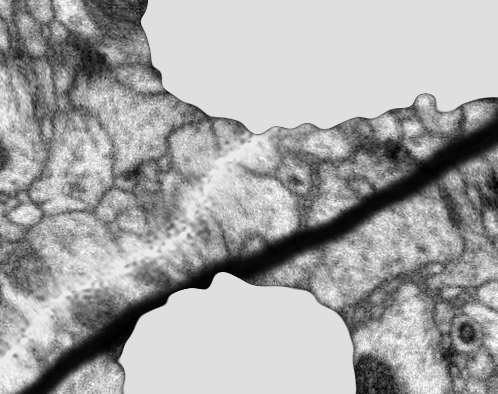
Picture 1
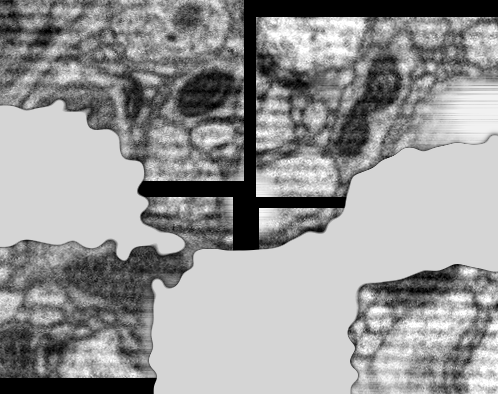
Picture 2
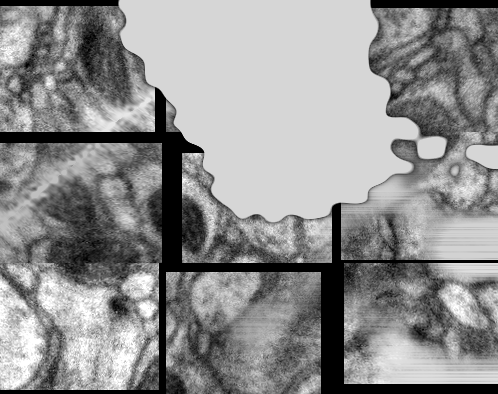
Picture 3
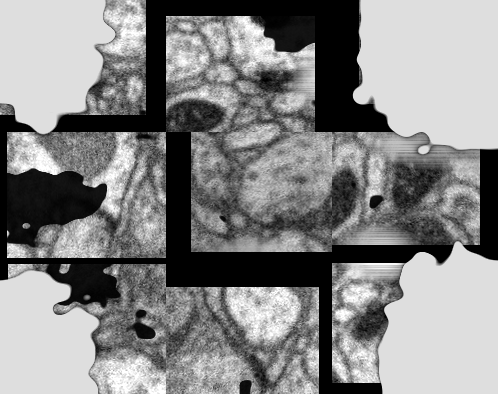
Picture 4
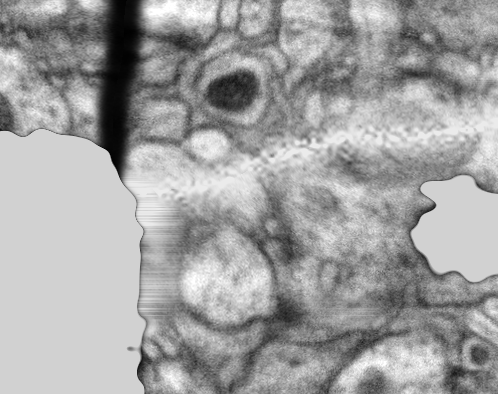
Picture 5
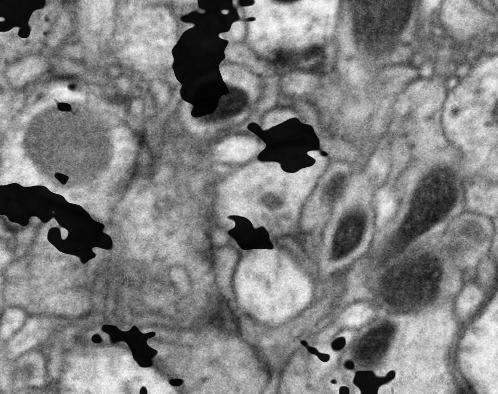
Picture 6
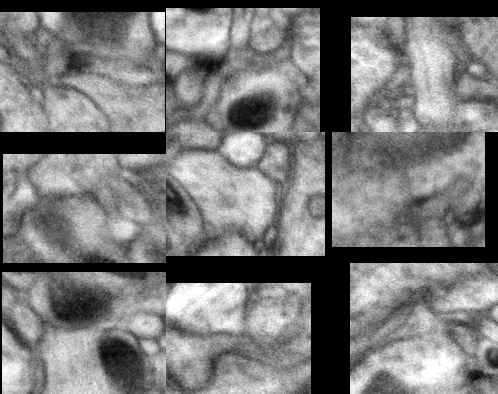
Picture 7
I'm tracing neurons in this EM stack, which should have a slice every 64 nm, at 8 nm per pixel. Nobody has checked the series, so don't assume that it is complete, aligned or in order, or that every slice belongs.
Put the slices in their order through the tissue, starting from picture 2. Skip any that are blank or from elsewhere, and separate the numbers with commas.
2, 3, 4, 6, 5, 7, 1

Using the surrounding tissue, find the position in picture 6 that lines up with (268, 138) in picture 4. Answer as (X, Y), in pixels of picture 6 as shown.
(244, 154)

